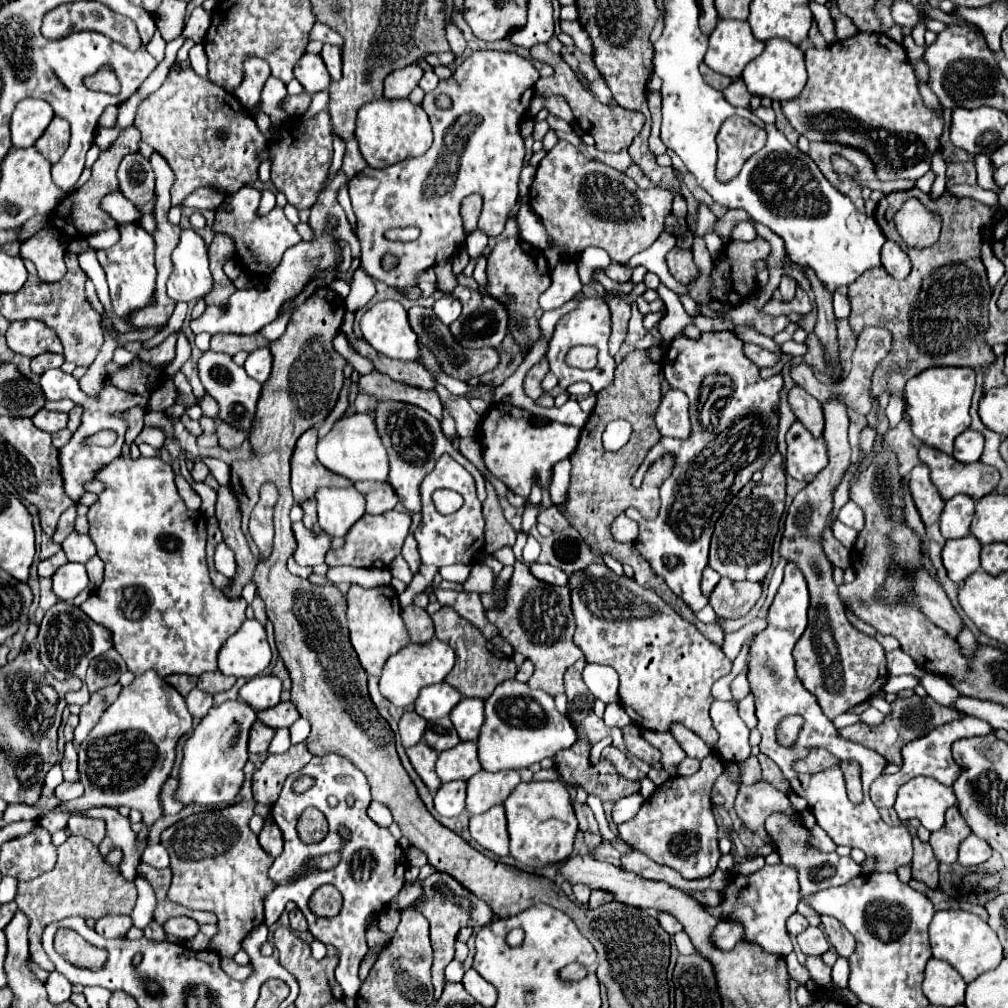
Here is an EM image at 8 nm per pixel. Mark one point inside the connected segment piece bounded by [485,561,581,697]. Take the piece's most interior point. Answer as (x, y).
(537, 620)

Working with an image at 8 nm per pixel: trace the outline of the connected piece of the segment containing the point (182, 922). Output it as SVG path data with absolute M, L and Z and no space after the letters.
M175 917L175 919L169 919L169 921L163 925L163 929L165 929L169 935L175 935L175 937L181 937L181 939L189 941L189 939L193 939L193 937L197 935L199 925L197 925L197 921L189 919L189 917Z

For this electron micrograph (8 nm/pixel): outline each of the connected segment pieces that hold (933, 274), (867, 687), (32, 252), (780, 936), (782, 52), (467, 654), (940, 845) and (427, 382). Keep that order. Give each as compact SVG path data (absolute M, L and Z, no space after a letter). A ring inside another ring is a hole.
M917 187L891 193L879 201L875 219L881 225L883 235L895 243L903 243L903 239L895 229L893 215L899 211L903 199L907 197L917 197L927 209L941 213L943 229L939 241L927 249L913 249L907 245L903 247L913 263L909 277L903 281L891 281L885 269L871 269L859 277L859 281L849 285L849 323L855 337L865 327L873 325L893 333L893 349L887 359L877 365L871 377L871 397L875 399L879 399L885 391L889 391L889 395L903 395L905 381L925 371L927 367L963 365L977 369L991 365L997 359L991 345L985 341L991 287L987 283L985 267L979 259L979 229L995 221L997 209L991 209L971 197L951 197L947 191L939 199L933 199L929 193L923 193Z
M831 399L823 403L823 413L825 413L823 437L827 441L829 463L823 469L823 473L815 477L815 481L807 483L807 487L795 495L787 511L779 553L781 557L793 561L803 571L811 593L809 625L793 649L797 675L805 685L805 689L809 689L817 697L823 713L829 719L835 719L837 715L877 695L887 683L889 671L887 671L885 649L873 637L861 633L849 623L845 615L845 607L841 605L837 595L837 585L831 579L831 563L819 545L819 537L825 529L827 515L833 509L833 493L837 485L843 481L851 465L851 447L847 441L847 427L849 427L847 407L843 407L843 403L839 403L837 399Z
M45 225L37 235L21 243L21 257L31 259L39 279L47 283L60 281L67 272L65 249L59 245L59 233L51 225Z
M765 865L763 869L755 871L751 877L735 877L725 889L725 903L719 907L705 907L707 913L719 919L733 919L743 923L745 927L745 941L757 943L767 953L789 955L791 953L791 939L785 929L785 921L793 915L799 903L799 873L787 865Z
M771 39L765 43L765 51L745 67L743 81L751 95L769 97L771 101L795 99L807 83L803 51L799 47L795 47L793 43L789 43L787 39Z
M441 607L433 615L433 623L435 623L435 635L437 635L437 639L449 643L455 649L455 653L457 653L457 663L455 663L453 671L449 673L447 683L455 685L459 689L459 693L463 693L463 697L487 699L493 693L495 685L499 685L505 679L513 679L515 677L517 671L515 671L513 661L509 657L501 657L493 649L493 645L481 635L481 631L477 627L473 627L467 619L459 617L451 607ZM471 693L477 693L477 695L471 695Z
M951 807L951 809L947 809L943 829L931 833L929 845L933 847L933 853L939 863L953 865L957 861L957 849L959 849L961 841L969 835L971 835L971 829L967 827L963 817L959 815L957 807Z
M365 341L357 343L357 351L361 355L365 355L367 359L371 359L371 363L375 365L375 371L387 373L395 381L403 381L407 385L415 385L415 387L423 387L423 389L433 389L435 387L435 381L433 381L431 373L417 361L389 359L385 355L381 355L379 351L375 351L371 345L367 345Z

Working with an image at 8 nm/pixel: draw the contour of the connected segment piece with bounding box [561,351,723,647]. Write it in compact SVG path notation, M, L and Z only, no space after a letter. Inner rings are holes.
M633 351L629 353L623 363L615 369L615 381L597 393L597 405L587 421L587 425L581 431L581 441L583 441L583 451L577 449L569 459L571 459L571 481L569 481L569 489L567 489L567 501L563 505L561 515L569 521L569 525L573 525L583 539L591 545L591 551L597 553L597 557L603 559L603 555L611 555L621 563L629 563L635 569L635 579L641 587L647 587L651 591L655 591L659 597L663 597L663 601L667 601L667 605L671 605L683 619L687 619L689 623L693 623L711 643L715 645L723 645L723 629L719 625L705 625L701 623L693 611L679 599L675 597L675 593L671 593L671 589L667 587L667 583L655 575L649 569L649 563L639 555L639 551L633 545L625 545L625 543L617 543L611 537L611 523L617 515L621 515L625 509L634 507L645 517L645 519L655 519L659 515L659 507L661 507L661 499L659 499L659 489L663 485L665 479L671 477L673 467L675 467L675 455L673 453L665 453L663 457L659 457L645 473L643 485L639 489L631 487L631 477L637 471L637 467L641 465L643 457L647 455L647 451L661 439L661 433L655 427L655 413L661 405L661 369L655 367L653 361L649 361L649 357L645 355L645 351ZM613 419L625 419L631 423L633 433L627 445L623 445L619 451L609 453L603 449L601 445L601 435L603 429L613 421Z

